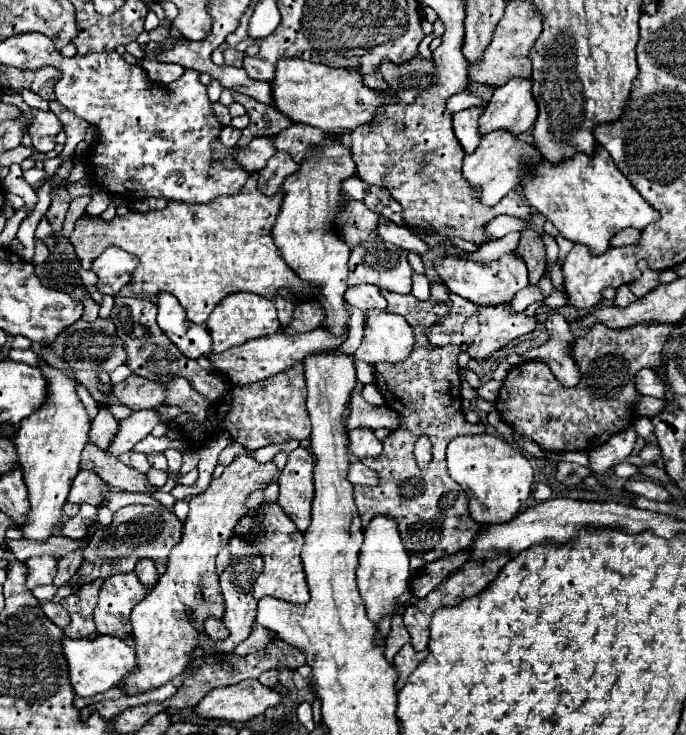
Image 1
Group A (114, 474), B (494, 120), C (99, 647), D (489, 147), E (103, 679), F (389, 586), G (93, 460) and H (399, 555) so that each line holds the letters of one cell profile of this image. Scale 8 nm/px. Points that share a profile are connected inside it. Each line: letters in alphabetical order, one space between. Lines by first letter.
A G
B
C E
D
F H

